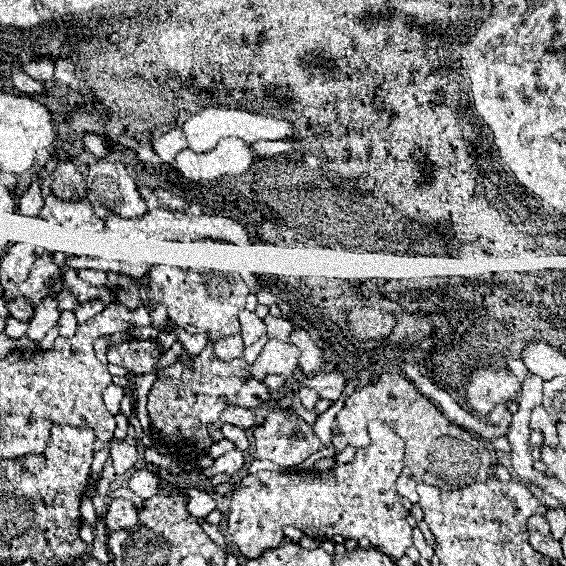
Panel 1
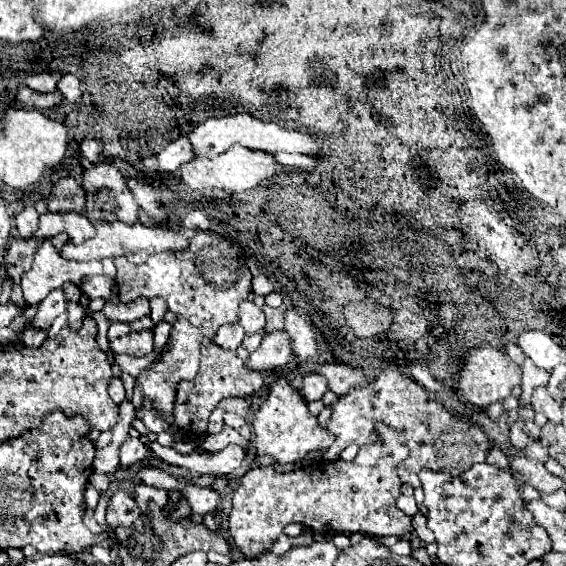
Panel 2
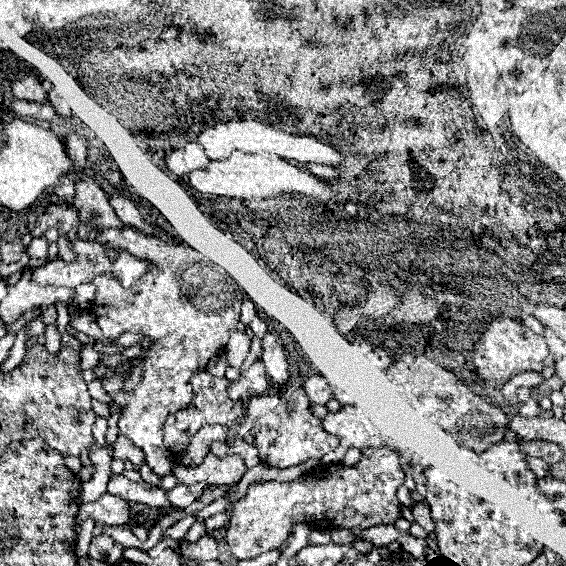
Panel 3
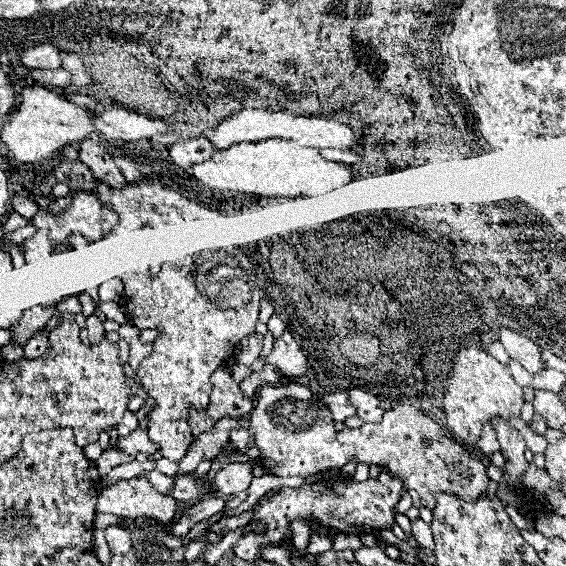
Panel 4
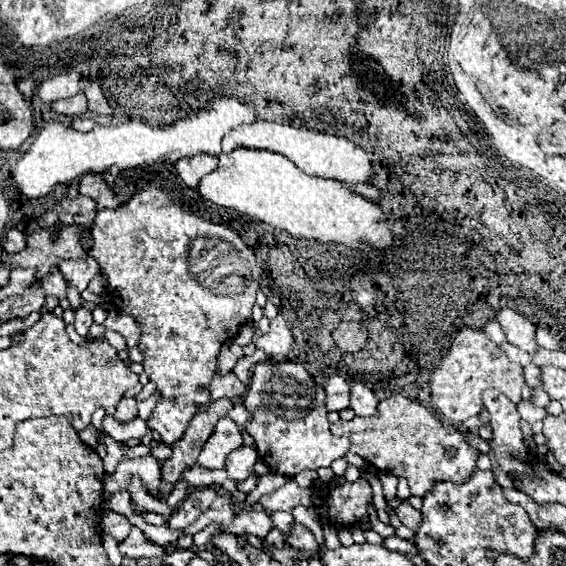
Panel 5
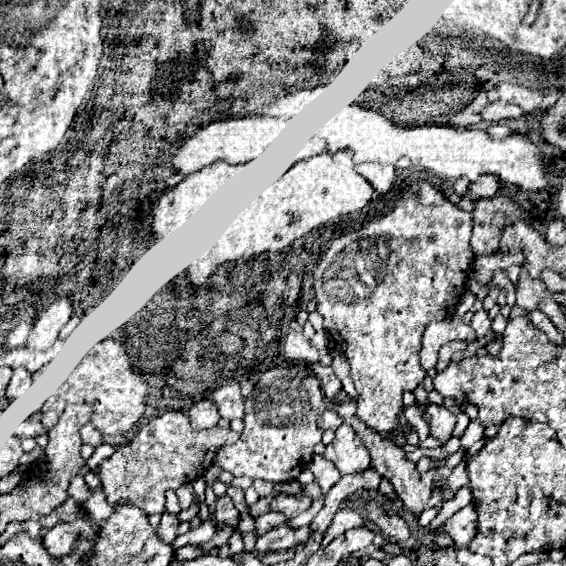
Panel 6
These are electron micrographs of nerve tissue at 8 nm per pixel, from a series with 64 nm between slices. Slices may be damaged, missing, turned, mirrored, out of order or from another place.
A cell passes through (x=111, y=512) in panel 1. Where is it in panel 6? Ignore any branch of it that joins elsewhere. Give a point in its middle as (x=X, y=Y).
(x=463, y=527)

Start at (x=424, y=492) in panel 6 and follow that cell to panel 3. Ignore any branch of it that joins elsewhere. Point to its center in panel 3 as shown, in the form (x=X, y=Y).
(x=197, y=450)

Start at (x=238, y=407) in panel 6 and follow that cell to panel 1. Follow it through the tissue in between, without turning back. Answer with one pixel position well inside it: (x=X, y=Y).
(x=308, y=395)

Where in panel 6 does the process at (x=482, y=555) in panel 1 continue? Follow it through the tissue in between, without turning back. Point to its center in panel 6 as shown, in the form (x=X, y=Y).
(x=129, y=562)

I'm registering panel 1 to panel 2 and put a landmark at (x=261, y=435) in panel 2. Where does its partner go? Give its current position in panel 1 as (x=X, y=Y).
(x=260, y=444)

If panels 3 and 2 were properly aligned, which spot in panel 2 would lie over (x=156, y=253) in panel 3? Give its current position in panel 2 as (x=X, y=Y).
(x=167, y=230)

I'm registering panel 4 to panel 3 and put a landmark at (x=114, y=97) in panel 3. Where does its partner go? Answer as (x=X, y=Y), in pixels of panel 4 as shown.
(x=113, y=79)

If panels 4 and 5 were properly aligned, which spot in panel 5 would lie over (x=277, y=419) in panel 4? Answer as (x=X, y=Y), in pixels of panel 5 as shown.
(x=270, y=402)

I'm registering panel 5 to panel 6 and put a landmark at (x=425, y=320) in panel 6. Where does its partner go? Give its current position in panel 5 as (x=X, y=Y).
(x=145, y=315)

